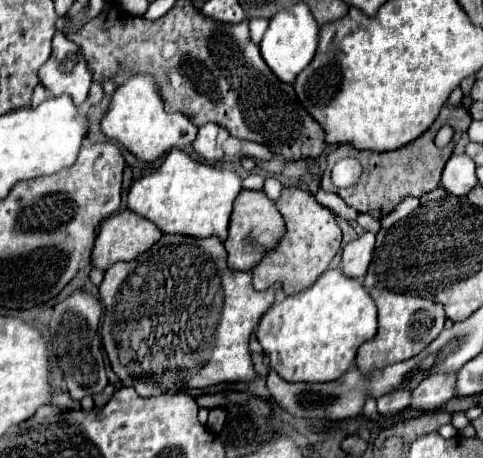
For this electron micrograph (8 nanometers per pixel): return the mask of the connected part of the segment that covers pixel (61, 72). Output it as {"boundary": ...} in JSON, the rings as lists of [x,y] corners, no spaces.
{"boundary":[[[60,31],[52,39],[52,55],[40,68],[39,77],[40,83],[52,95],[66,93],[76,105],[82,105],[88,99],[92,71],[82,49]]]}

